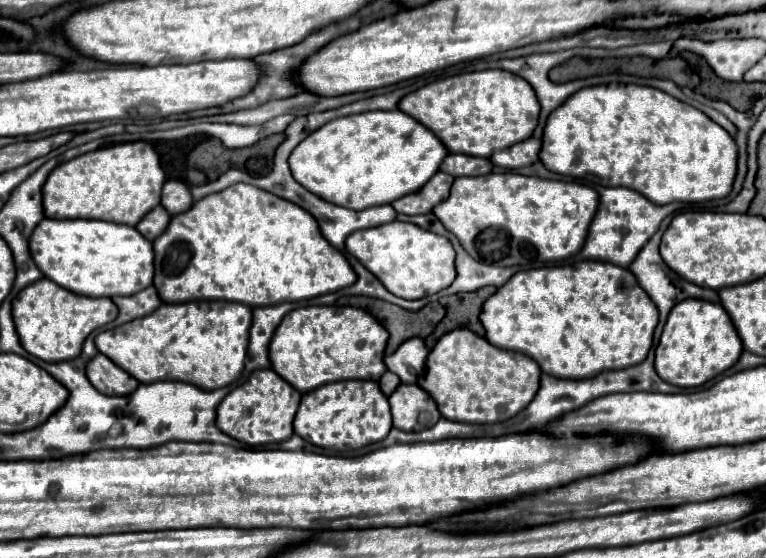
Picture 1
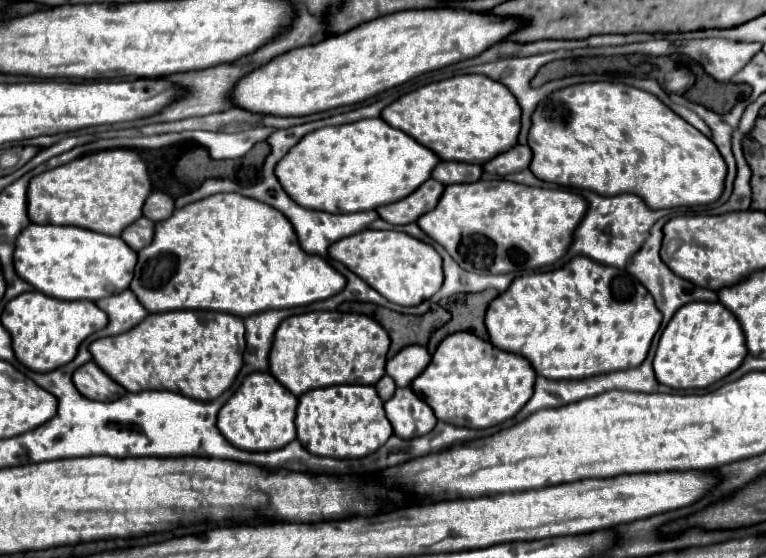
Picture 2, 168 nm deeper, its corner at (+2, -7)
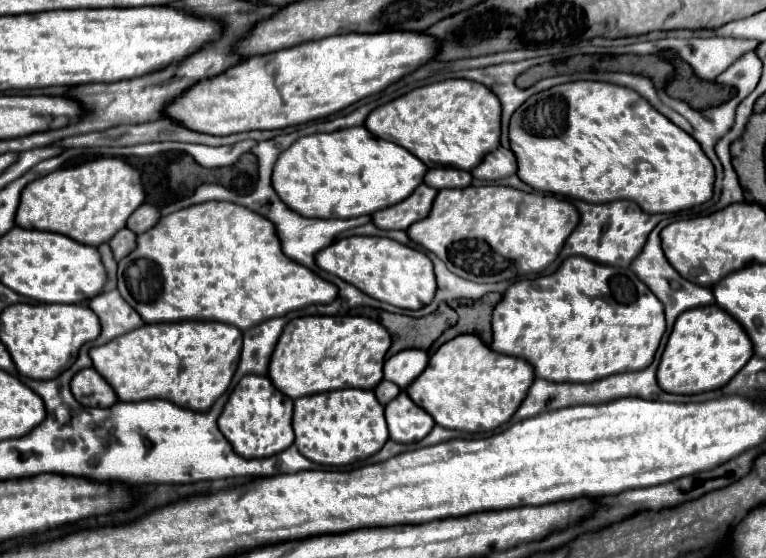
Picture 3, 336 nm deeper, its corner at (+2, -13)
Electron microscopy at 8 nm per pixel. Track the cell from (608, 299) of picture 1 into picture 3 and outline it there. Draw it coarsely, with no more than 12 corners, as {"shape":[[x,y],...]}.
{"shape":[[628,268],[508,286],[492,350],[542,380],[646,368],[666,322]]}

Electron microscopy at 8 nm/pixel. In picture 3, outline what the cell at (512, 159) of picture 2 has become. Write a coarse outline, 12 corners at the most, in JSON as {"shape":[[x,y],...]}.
{"shape":[[498,150],[472,170],[476,180],[502,180],[518,170],[514,152]]}

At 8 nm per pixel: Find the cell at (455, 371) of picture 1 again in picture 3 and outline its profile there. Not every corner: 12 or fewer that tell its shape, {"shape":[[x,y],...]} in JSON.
{"shape":[[474,334],[436,350],[406,394],[442,428],[492,432],[532,382]]}

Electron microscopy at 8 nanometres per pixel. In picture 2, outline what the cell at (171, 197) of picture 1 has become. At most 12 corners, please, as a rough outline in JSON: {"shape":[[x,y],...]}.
{"shape":[[152,192],[142,208],[148,220],[166,220],[174,212],[172,198]]}

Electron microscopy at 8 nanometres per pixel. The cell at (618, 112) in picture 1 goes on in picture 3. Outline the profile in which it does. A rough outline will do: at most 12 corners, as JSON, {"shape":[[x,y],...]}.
{"shape":[[568,82],[510,122],[518,178],[648,214],[708,202],[702,146],[638,92]]}

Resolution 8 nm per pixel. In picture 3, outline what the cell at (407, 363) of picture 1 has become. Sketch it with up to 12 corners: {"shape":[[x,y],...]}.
{"shape":[[422,350],[384,362],[384,380],[406,390],[428,366]]}

